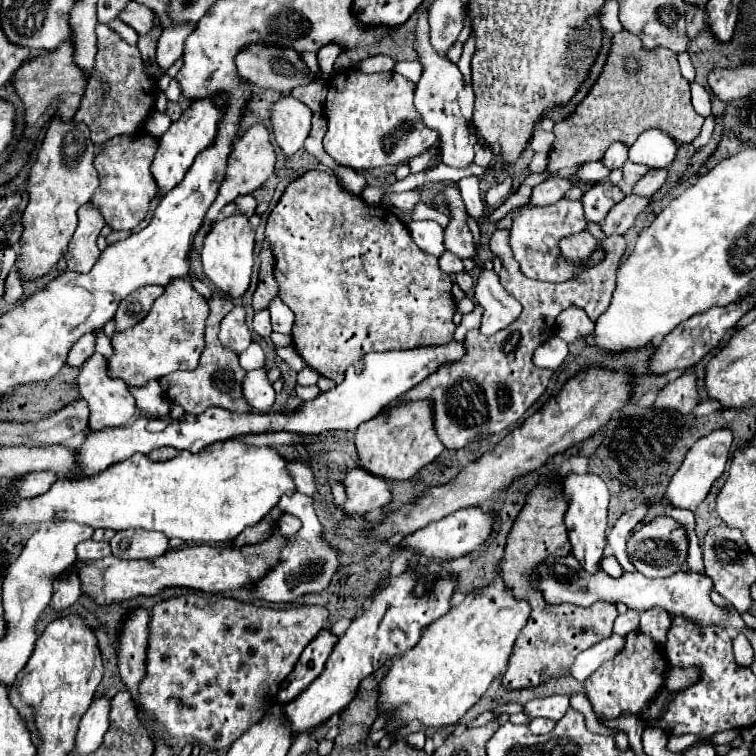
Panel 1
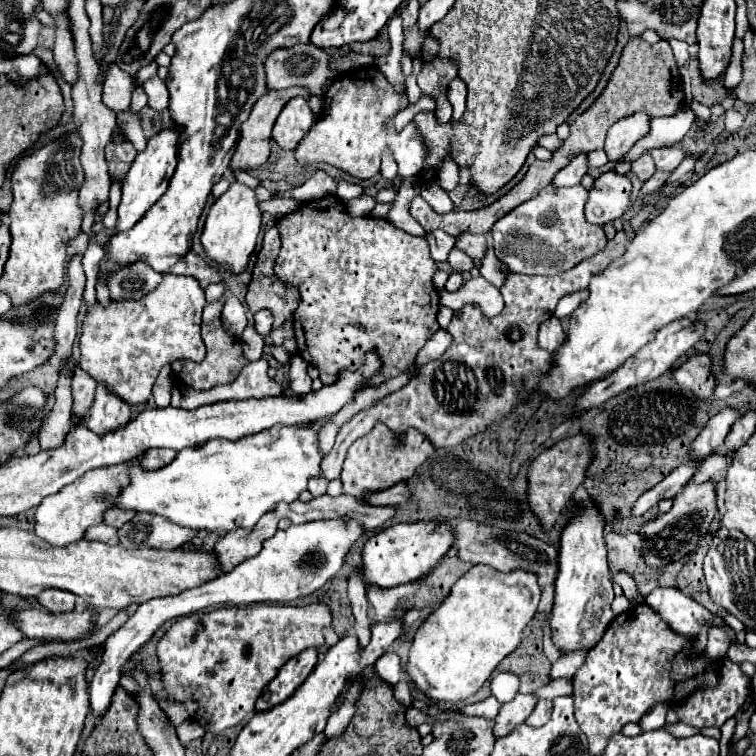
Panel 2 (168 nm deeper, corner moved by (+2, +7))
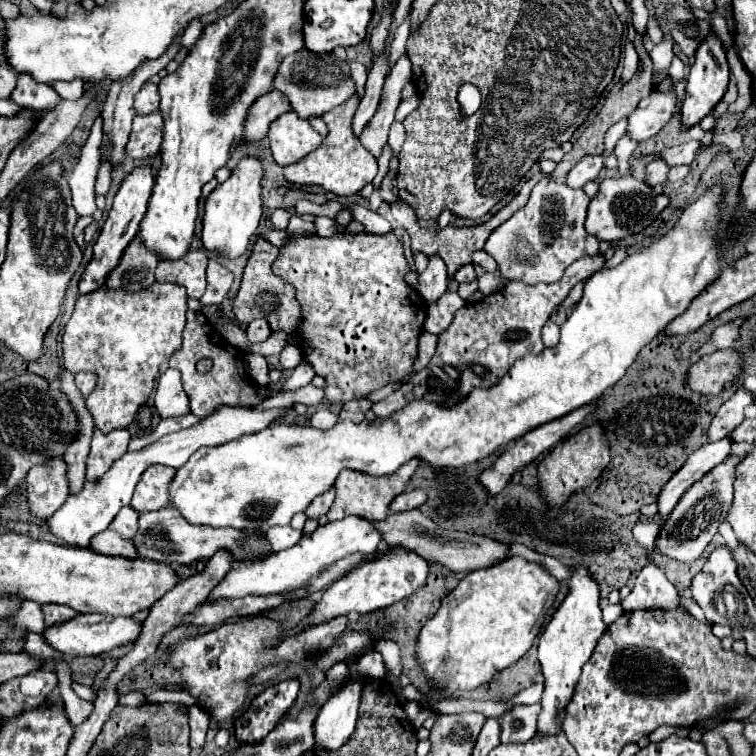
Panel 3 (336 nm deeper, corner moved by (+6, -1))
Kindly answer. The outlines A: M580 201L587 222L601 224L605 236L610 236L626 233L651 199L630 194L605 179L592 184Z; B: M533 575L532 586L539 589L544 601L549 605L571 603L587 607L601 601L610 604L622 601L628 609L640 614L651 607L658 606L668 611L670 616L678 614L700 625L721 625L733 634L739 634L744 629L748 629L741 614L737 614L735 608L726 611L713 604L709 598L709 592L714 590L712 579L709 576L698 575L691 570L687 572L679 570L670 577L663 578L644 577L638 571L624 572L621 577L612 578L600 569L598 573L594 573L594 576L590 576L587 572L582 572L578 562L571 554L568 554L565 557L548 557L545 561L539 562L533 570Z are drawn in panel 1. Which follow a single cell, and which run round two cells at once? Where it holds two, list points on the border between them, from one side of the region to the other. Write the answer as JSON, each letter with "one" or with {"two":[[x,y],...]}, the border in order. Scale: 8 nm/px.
{"A":{"two":[[627,192],[606,215],[601,224]]},"B":"one"}

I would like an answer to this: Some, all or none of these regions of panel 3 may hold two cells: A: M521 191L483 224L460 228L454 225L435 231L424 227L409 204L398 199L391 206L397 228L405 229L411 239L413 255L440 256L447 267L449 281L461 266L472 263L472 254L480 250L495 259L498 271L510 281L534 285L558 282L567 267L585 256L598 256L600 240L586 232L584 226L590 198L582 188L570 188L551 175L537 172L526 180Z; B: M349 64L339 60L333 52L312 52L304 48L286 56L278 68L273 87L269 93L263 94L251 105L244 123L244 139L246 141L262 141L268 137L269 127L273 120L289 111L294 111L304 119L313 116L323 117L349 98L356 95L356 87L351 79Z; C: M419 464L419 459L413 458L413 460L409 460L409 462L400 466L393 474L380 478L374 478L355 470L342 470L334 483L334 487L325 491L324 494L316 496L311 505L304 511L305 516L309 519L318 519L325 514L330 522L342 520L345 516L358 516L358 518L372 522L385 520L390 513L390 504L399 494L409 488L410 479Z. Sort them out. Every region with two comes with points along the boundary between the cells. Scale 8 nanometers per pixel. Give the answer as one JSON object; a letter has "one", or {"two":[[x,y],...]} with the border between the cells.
{"A":{"two":[[545,176],[531,188],[526,202],[488,236],[484,242],[484,249]]},"B":{"two":[[274,89],[278,89],[287,98],[292,110]]},"C":{"two":[[334,487],[334,497],[326,514]]}}

